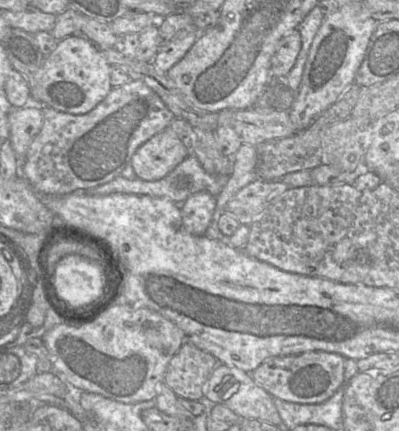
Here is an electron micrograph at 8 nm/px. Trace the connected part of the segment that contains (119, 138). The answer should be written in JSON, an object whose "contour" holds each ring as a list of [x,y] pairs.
{"contour":[[[141,80],[114,87],[90,112],[73,115],[43,106],[43,125],[21,160],[21,175],[40,195],[86,191],[120,175],[136,150],[169,127],[174,114]]]}

